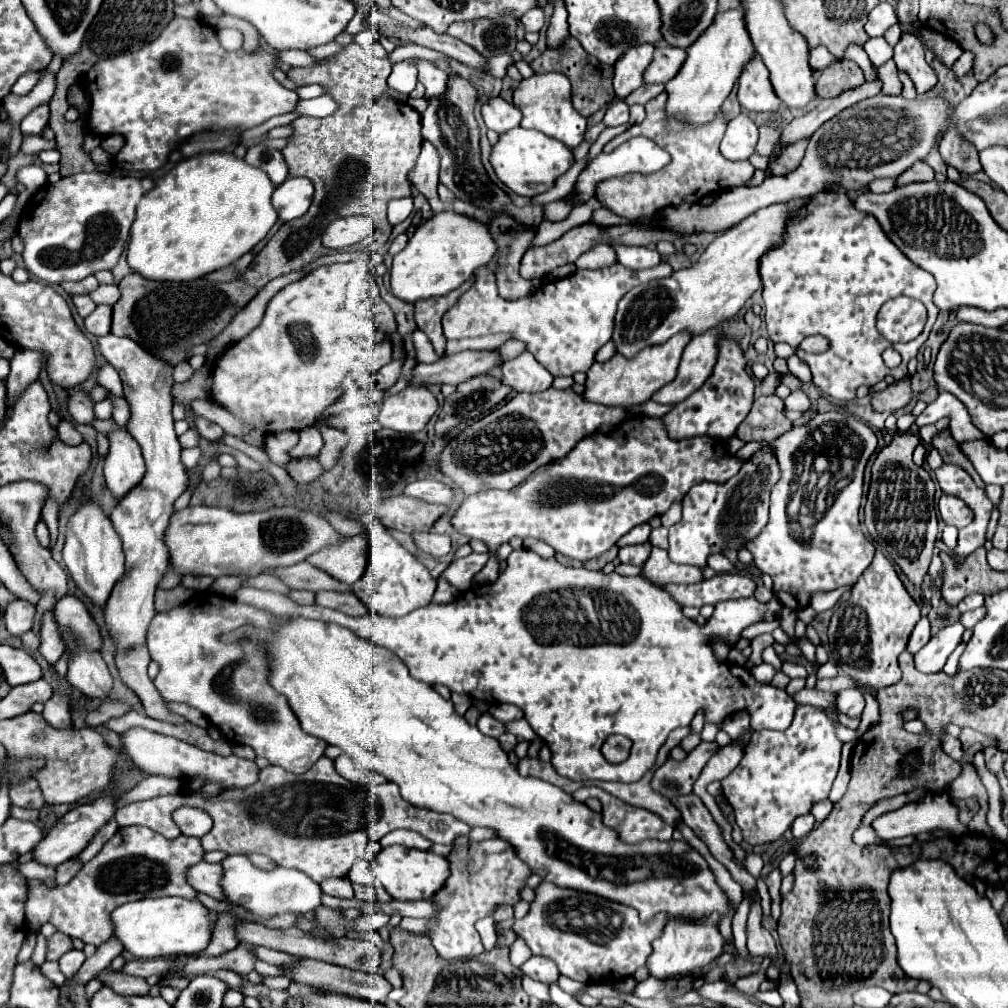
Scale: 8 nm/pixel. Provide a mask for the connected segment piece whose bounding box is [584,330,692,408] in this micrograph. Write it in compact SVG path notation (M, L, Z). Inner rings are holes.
M682 330L664 344L654 344L654 346L642 348L632 358L626 358L616 352L608 362L594 362L592 368L586 372L588 378L586 378L584 398L590 402L596 402L596 404L622 406L622 408L630 408L630 406L650 400L656 390L660 390L662 386L666 386L670 380L676 378L682 352L690 340L692 340L692 334Z

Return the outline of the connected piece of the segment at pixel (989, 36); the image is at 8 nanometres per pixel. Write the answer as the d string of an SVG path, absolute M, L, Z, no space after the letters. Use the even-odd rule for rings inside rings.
M978 22L978 24L976 24L976 36L978 36L978 40L984 42L984 44L994 42L994 32L992 32L992 28L990 28L988 24L984 24L984 22Z

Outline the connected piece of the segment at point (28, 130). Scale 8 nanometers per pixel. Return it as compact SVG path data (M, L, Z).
M40 104L38 108L34 108L34 110L21 121L21 132L32 135L41 133L44 128L46 128L46 124L48 124L48 116L50 116L48 104Z

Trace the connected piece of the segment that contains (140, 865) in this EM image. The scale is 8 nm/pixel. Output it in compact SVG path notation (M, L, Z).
M146 826L120 828L104 848L80 868L80 872L66 886L32 886L26 900L26 922L30 930L38 930L42 924L50 922L60 932L80 938L84 944L100 946L114 934L112 920L106 920L118 906L142 898L160 896L182 896L196 898L196 890L186 884L182 872L190 864L200 862L204 856L198 838L180 834L174 840L166 840L158 832Z

